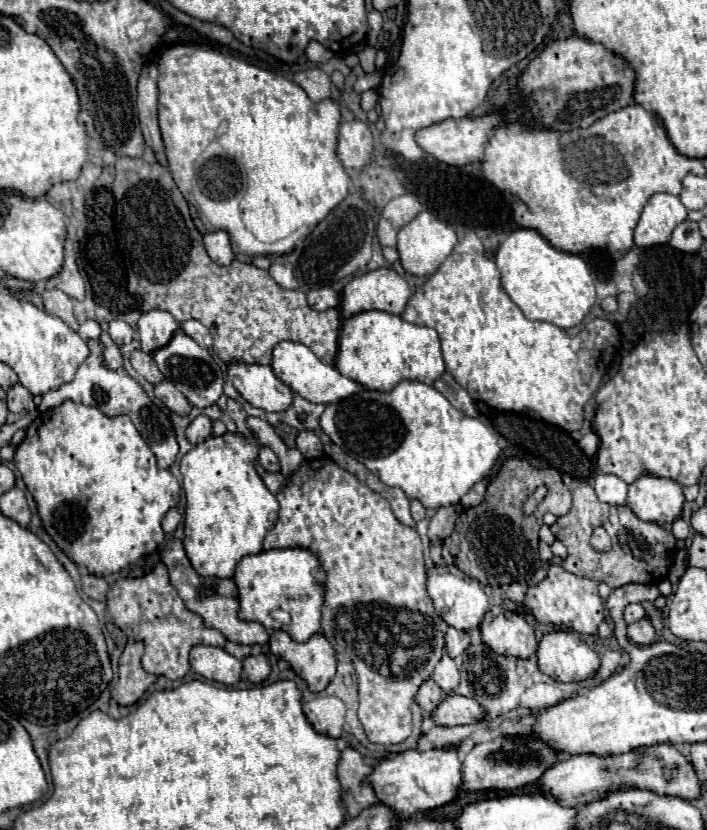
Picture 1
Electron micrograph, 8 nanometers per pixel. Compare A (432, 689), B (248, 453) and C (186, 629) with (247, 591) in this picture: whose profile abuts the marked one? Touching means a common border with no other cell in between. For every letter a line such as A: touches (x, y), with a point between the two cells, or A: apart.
A: apart
B: touches (243, 557)
C: apart

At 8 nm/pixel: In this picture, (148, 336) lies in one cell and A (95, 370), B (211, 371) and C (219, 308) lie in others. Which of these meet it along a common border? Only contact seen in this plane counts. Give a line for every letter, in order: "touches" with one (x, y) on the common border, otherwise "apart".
A: apart
B: touches (167, 342)
C: touches (163, 310)

